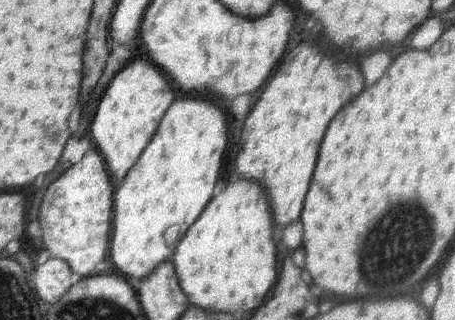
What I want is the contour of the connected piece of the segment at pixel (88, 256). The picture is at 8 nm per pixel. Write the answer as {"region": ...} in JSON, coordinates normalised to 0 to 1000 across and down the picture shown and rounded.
{"region":[[[200,466],[99,597],[84,672],[95,759],[110,803],[141,809],[174,866],[196,866],[209,828],[222,822],[231,791],[242,784],[244,659],[248,578],[240,572],[226,491]]]}

